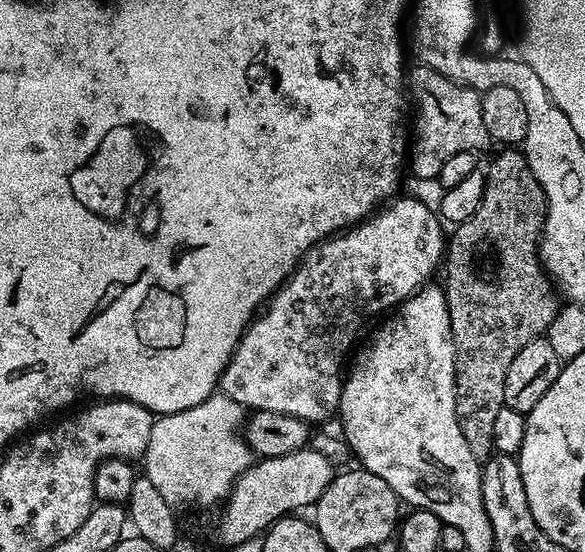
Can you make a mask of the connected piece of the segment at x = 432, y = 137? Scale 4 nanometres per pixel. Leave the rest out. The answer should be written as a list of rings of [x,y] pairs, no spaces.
[[[416,63],[414,67],[409,72],[409,96],[415,99],[415,108],[419,111],[419,137],[416,140],[414,137],[409,148],[409,172],[419,180],[434,181],[441,174],[441,166],[453,154],[482,153],[492,138],[481,118],[483,98],[477,89],[453,82],[424,64]]]

